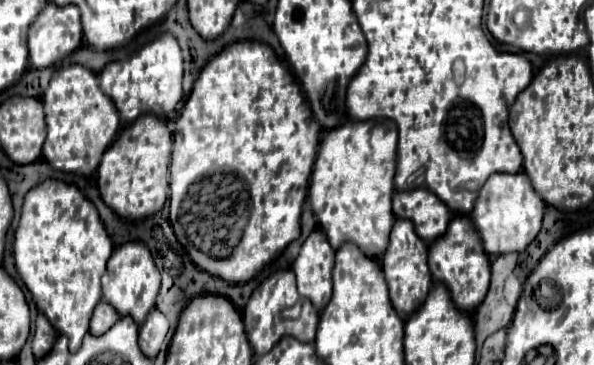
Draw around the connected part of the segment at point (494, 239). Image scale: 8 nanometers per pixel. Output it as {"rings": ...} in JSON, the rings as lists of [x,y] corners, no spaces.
{"rings":[[[524,171],[494,173],[482,185],[470,217],[474,221],[474,227],[478,227],[478,233],[482,235],[486,253],[500,255],[506,251],[524,251],[532,243],[532,239],[540,231],[544,207],[546,207],[546,203],[534,191],[530,177]]]}

